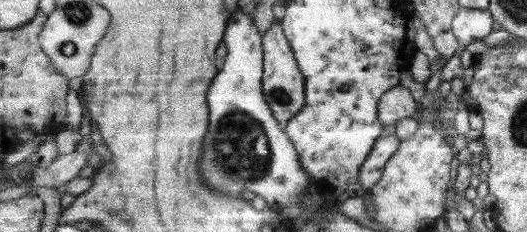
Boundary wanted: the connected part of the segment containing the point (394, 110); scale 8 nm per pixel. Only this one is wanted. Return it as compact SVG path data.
M403 85L388 89L377 104L378 120L382 126L396 125L402 118L418 116L419 104L414 100L410 90Z

